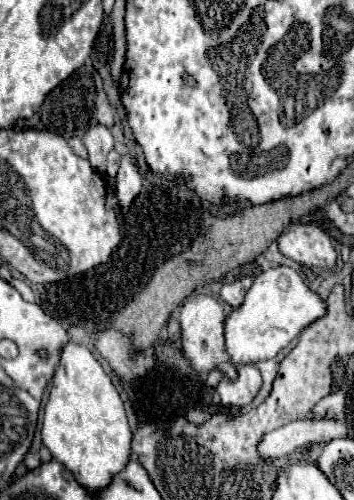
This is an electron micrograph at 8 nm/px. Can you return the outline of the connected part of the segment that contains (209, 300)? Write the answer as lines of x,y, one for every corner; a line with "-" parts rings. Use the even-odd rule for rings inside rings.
193,294
187,298
187,302
183,302
179,312
181,312
179,322
183,334
183,352
193,362
193,368
201,376
205,376
213,368
219,368
225,376
235,378
237,368
229,364
229,356
225,354
225,346
223,346
223,322
225,322
223,304
211,294

